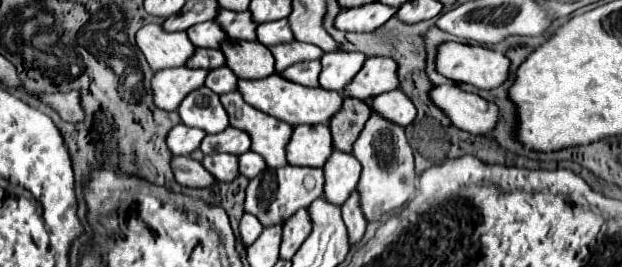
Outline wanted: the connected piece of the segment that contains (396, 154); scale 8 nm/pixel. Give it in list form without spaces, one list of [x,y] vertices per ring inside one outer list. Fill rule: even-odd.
[[[373,110],[363,132],[355,140],[353,156],[363,166],[357,190],[361,194],[361,208],[367,220],[381,220],[381,216],[401,208],[415,192],[417,174],[413,168],[413,150],[407,142],[403,126],[395,126],[393,122],[387,122],[387,118],[379,118]]]

